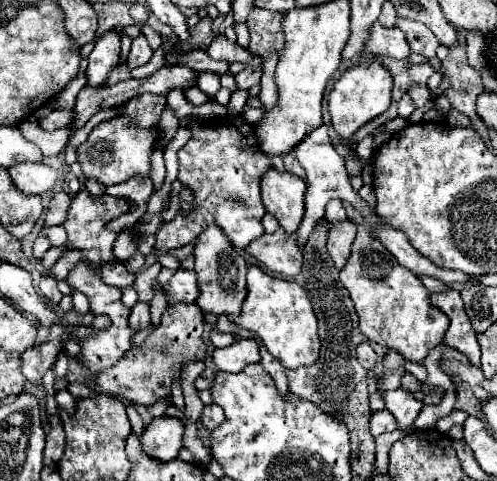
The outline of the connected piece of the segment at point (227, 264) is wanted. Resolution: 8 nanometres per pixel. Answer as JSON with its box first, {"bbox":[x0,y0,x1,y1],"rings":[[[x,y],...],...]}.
{"bbox":[195,227,247,317],"rings":[[[217,227],[205,229],[195,245],[195,273],[197,273],[197,285],[199,285],[199,297],[197,297],[197,307],[203,313],[211,313],[215,317],[219,315],[239,315],[241,305],[247,297],[247,287],[245,287],[245,275],[247,275],[247,261],[235,251],[231,245],[229,237],[221,233]]]}

